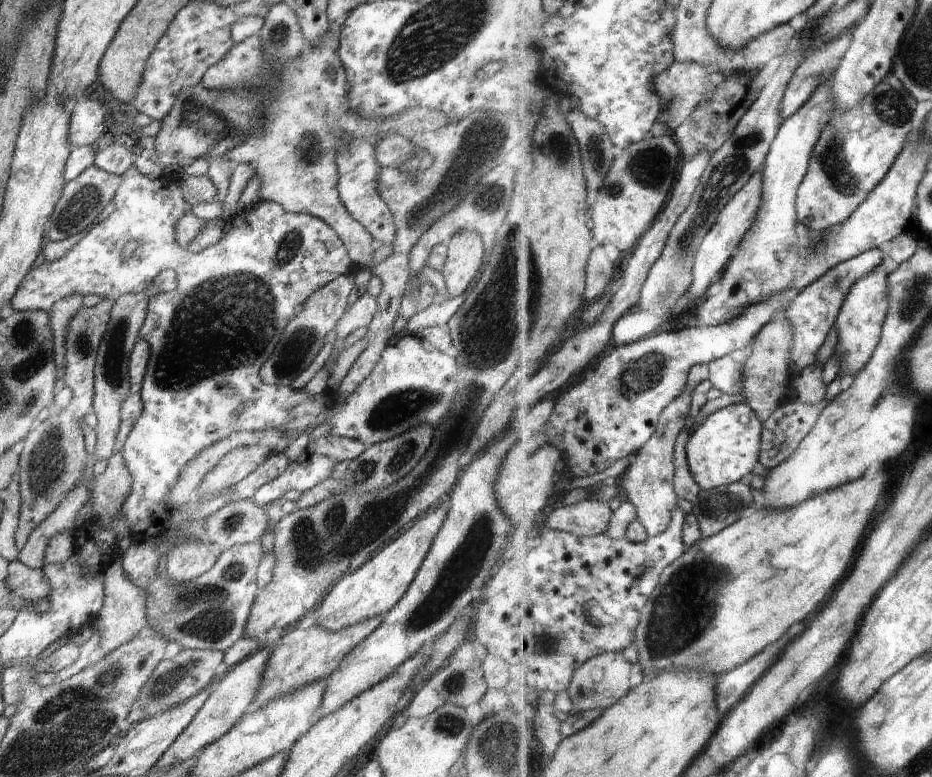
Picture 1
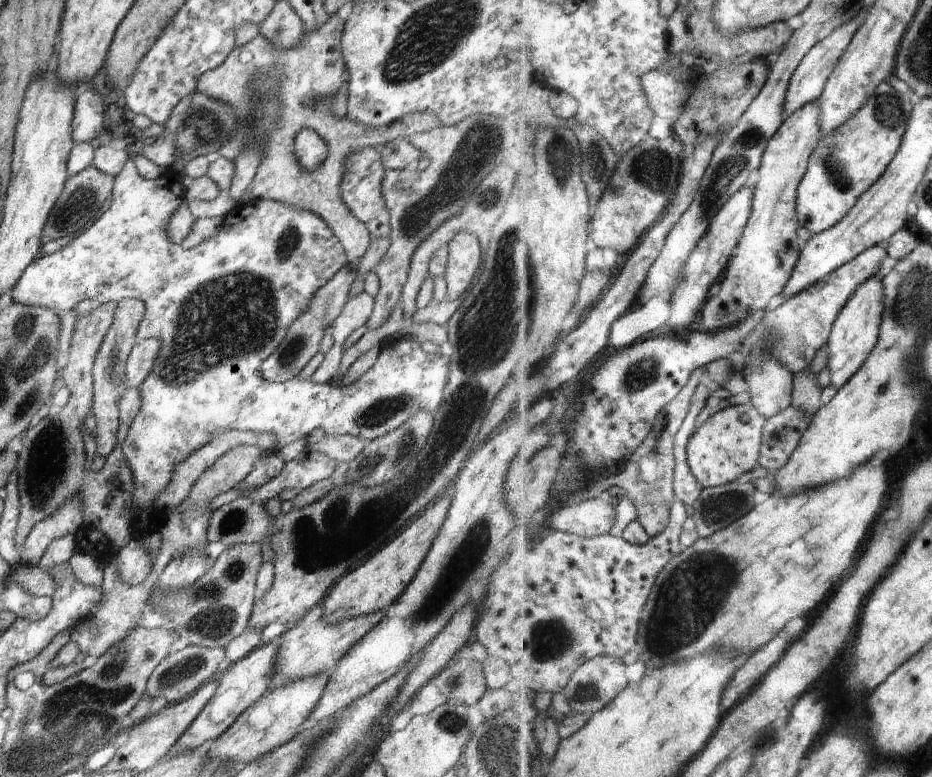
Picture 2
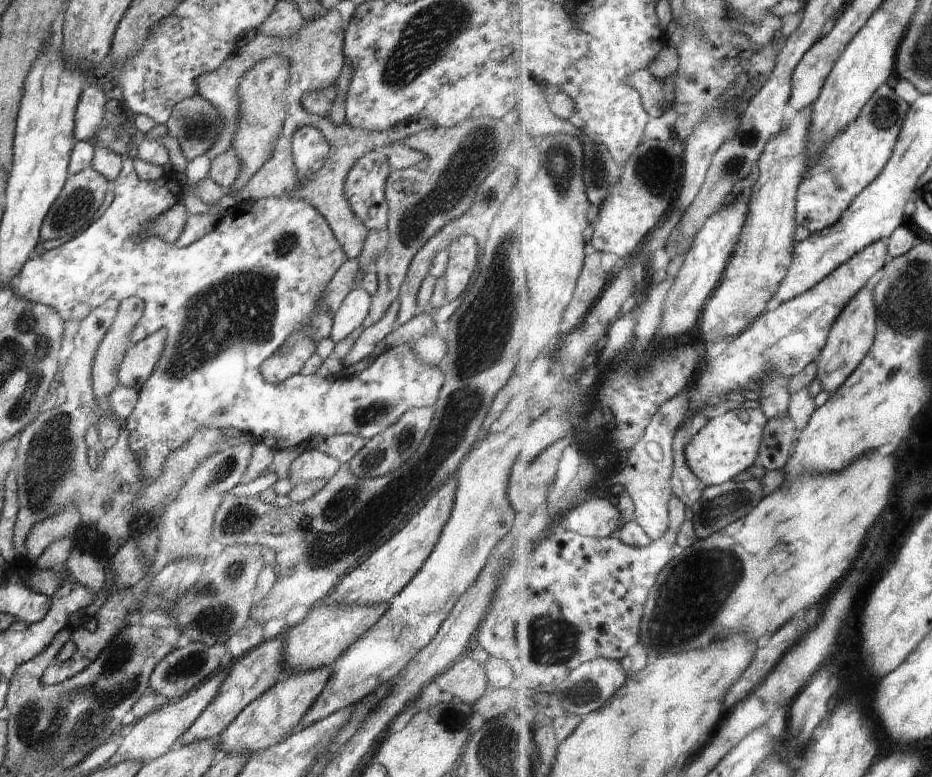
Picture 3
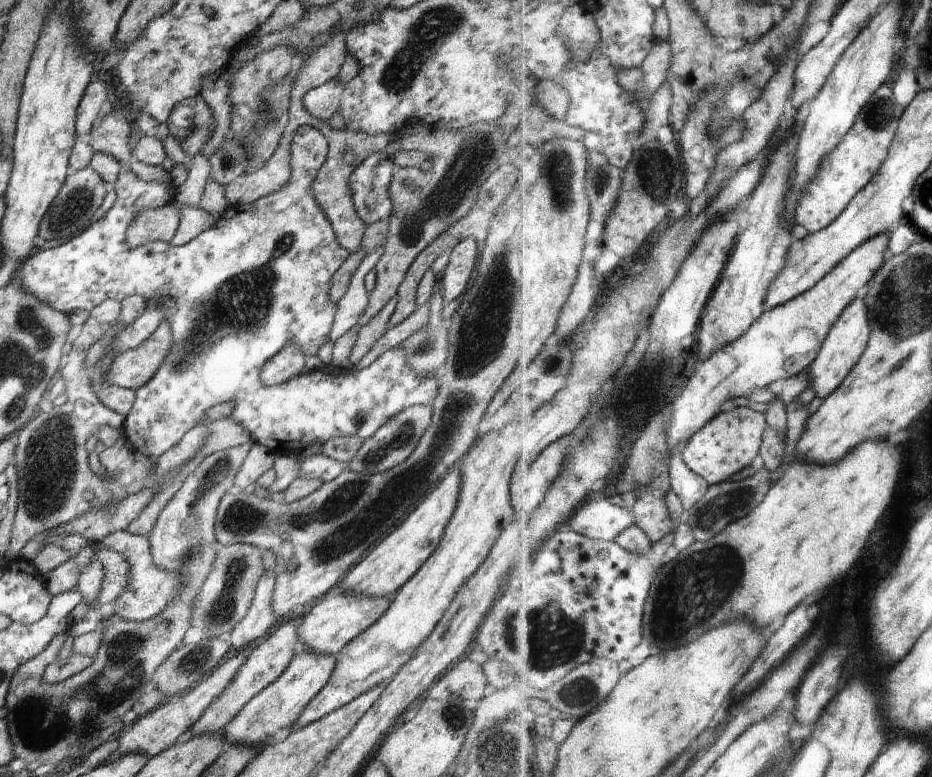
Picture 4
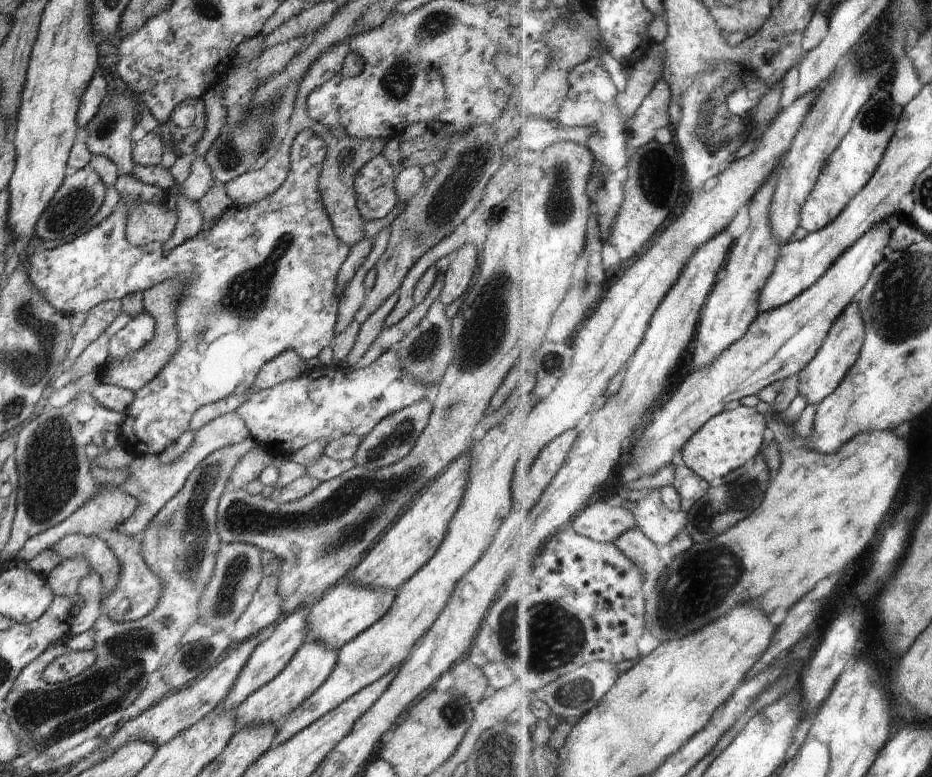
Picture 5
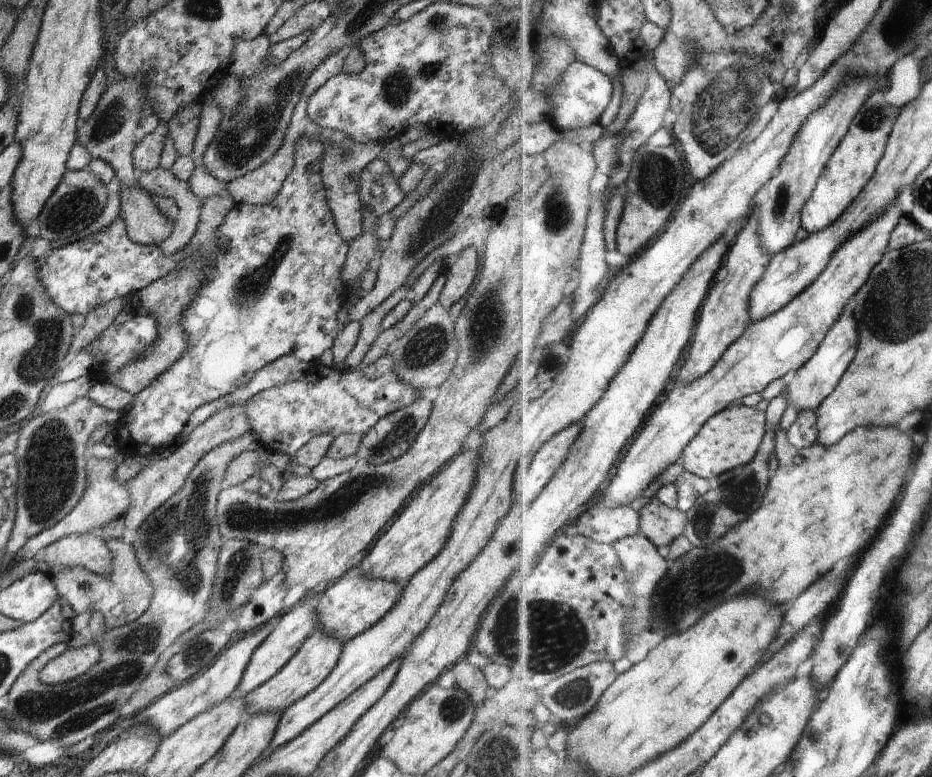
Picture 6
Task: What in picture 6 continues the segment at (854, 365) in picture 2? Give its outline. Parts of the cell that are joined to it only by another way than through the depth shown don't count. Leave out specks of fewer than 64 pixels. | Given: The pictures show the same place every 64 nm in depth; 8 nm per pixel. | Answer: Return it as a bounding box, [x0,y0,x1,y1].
[788,314,861,411]

